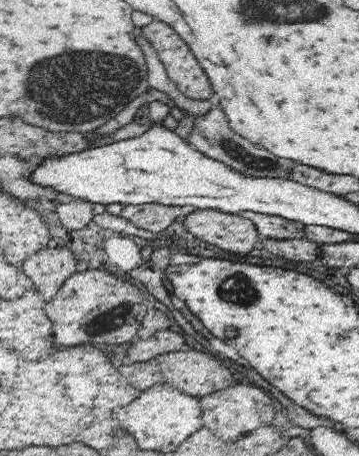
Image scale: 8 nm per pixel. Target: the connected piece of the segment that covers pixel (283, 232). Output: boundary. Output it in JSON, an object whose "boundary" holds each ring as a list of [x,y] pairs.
{"boundary":[[[241,213],[241,216],[245,216],[251,220],[258,235],[263,235],[267,238],[279,238],[279,239],[295,239],[303,238],[303,232],[305,232],[306,226],[301,225],[297,221],[289,221],[283,217],[262,214],[262,213]]]}

